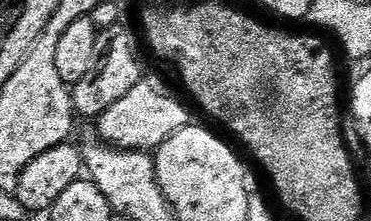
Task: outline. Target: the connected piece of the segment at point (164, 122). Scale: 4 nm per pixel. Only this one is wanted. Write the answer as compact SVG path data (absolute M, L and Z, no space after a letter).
M144 76L136 84L136 88L128 92L128 96L123 96L117 104L112 104L112 108L108 108L108 112L104 112L96 119L99 134L97 137L105 145L116 150L154 152L173 134L191 125L191 122L192 118L186 111L185 104L180 99L173 98L160 79Z

